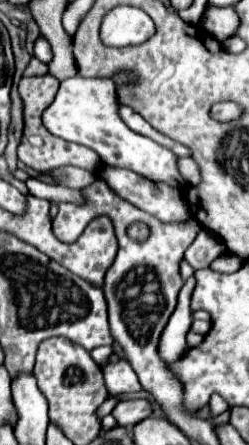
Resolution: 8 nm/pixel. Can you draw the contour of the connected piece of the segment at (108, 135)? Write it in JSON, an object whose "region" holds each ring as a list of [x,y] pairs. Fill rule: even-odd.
{"region":[[[67,78],[61,82],[61,88],[53,100],[53,104],[43,112],[43,126],[69,142],[83,144],[95,150],[105,166],[111,168],[127,168],[137,174],[143,174],[149,180],[161,180],[171,186],[185,186],[185,180],[177,170],[177,156],[159,146],[157,142],[135,134],[117,114],[117,96],[115,84],[111,78]]]}

